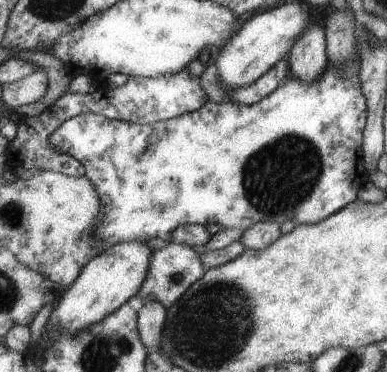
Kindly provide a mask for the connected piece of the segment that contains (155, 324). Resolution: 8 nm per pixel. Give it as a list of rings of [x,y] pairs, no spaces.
[[[144,302],[138,313],[139,335],[147,347],[161,345],[167,309],[160,302]]]

